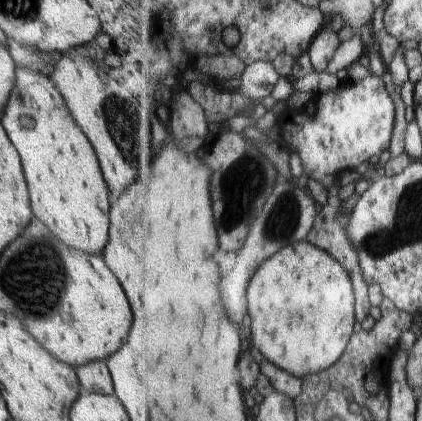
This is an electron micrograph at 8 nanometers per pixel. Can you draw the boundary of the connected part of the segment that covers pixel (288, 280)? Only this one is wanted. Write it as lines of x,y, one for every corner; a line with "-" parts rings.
309,241
286,246
277,256
265,262
253,278
249,298
257,348
261,348
267,358
279,364
281,368
303,378
329,370
337,364
348,351
354,335
360,331
357,287
351,272
332,252
327,252

